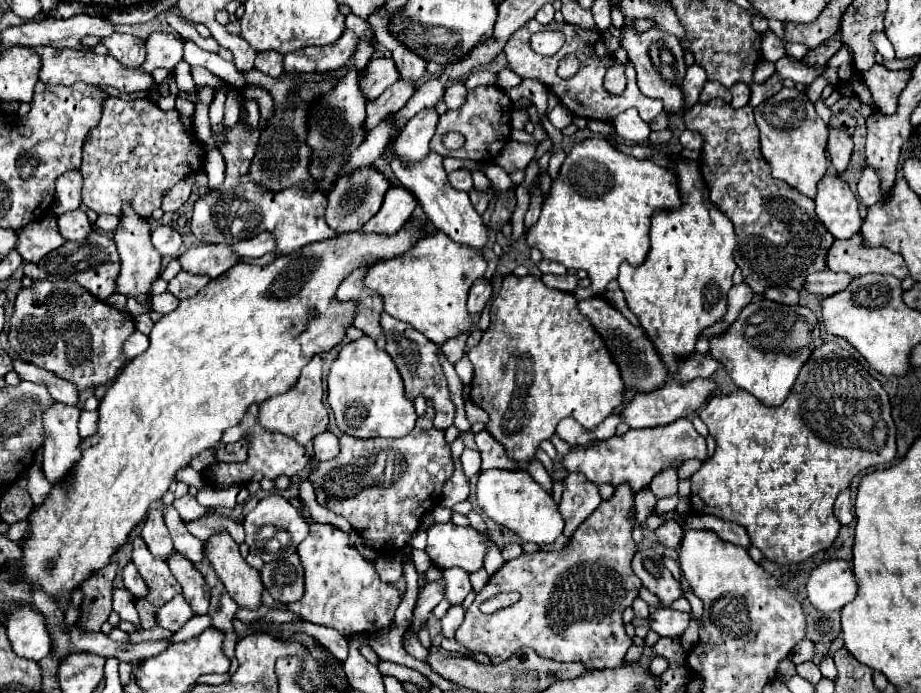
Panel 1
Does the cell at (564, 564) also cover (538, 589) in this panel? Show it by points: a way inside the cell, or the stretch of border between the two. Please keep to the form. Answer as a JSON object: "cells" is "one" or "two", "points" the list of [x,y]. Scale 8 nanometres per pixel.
{"cells":"one","points":[[541,589]]}

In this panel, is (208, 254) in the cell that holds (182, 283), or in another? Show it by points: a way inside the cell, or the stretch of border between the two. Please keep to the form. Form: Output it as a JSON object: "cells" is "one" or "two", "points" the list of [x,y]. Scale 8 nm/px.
{"cells":"two","points":[[182,270],[187,271],[189,274],[192,275],[207,275],[211,280]]}

